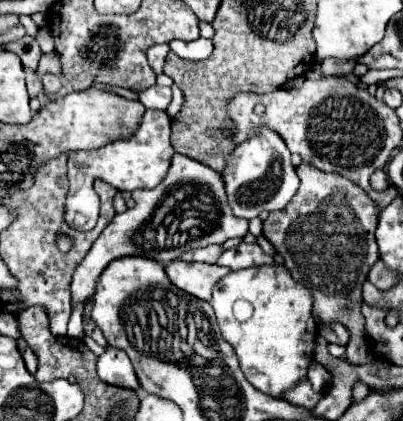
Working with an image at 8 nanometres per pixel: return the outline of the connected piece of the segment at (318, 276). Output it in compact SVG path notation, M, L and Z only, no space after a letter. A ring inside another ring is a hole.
M301 163L297 167L297 175L301 179L301 187L297 195L291 199L291 203L283 211L273 211L263 221L263 235L273 243L275 251L285 259L285 267L291 271L295 281L301 281L305 287L313 291L313 315L321 325L339 321L343 323L349 333L351 341L347 345L347 359L355 365L363 365L371 359L371 349L365 343L363 335L363 315L361 315L361 285L367 279L367 273L371 265L379 259L377 243L375 243L375 227L379 221L381 209L373 205L373 199L357 185L353 185L349 179L319 171L313 165Z

